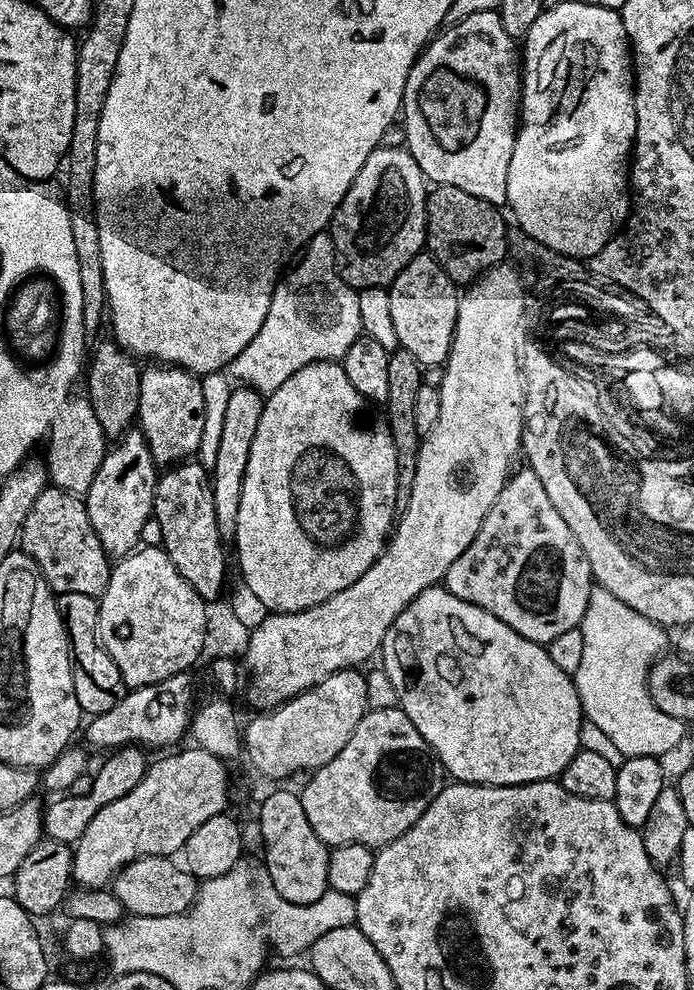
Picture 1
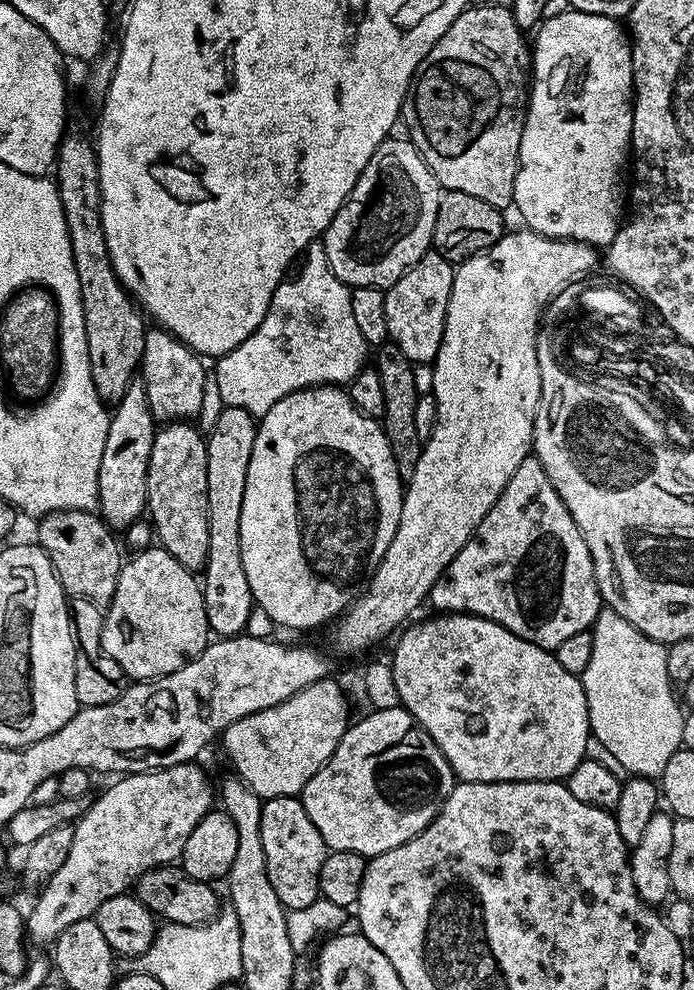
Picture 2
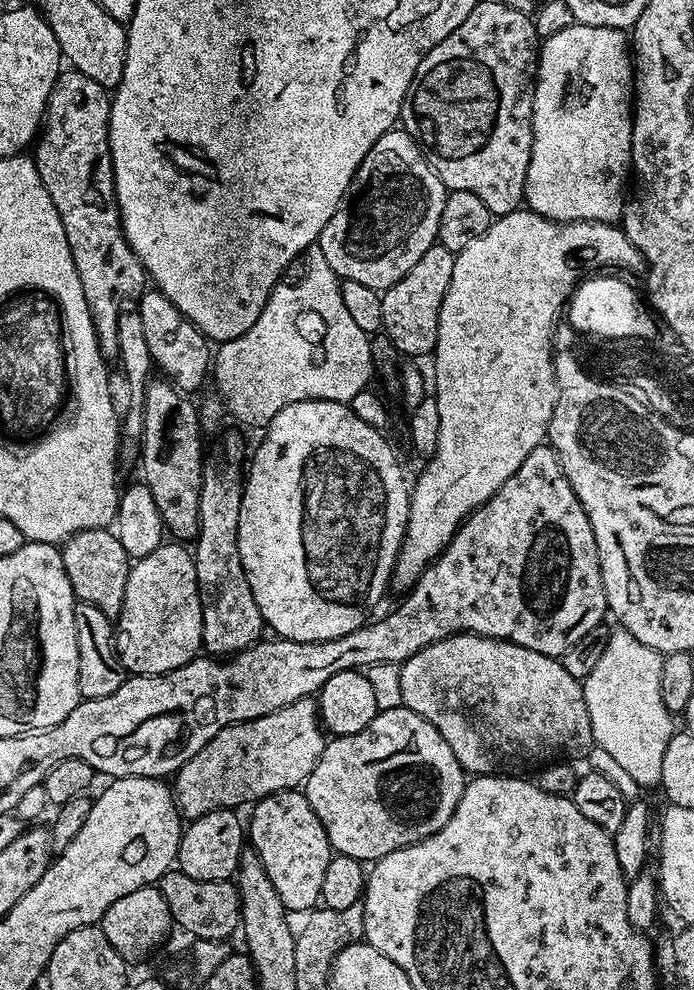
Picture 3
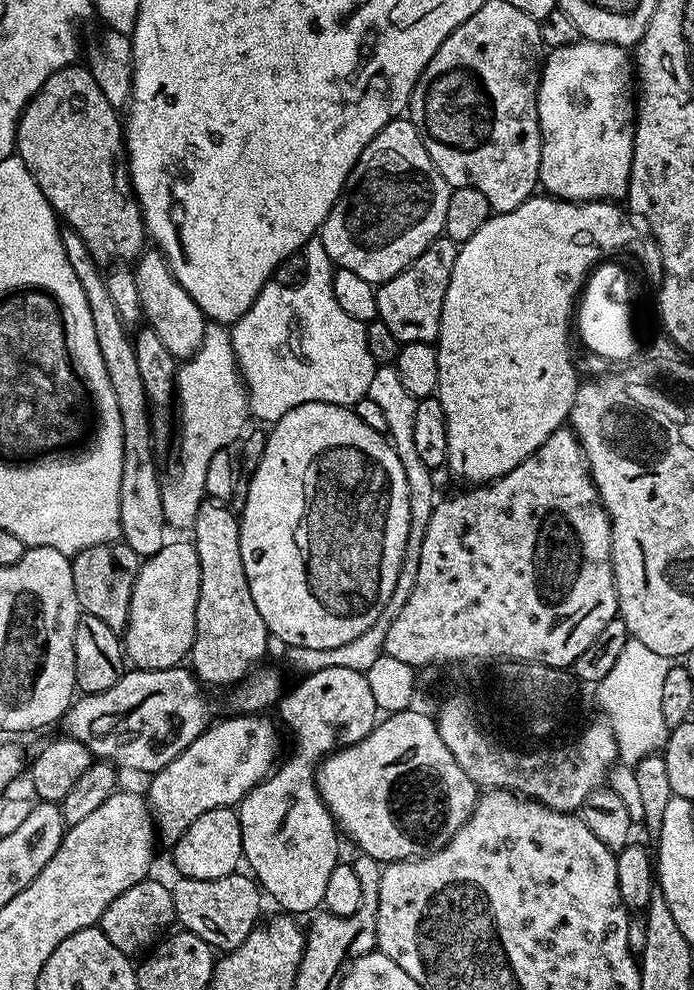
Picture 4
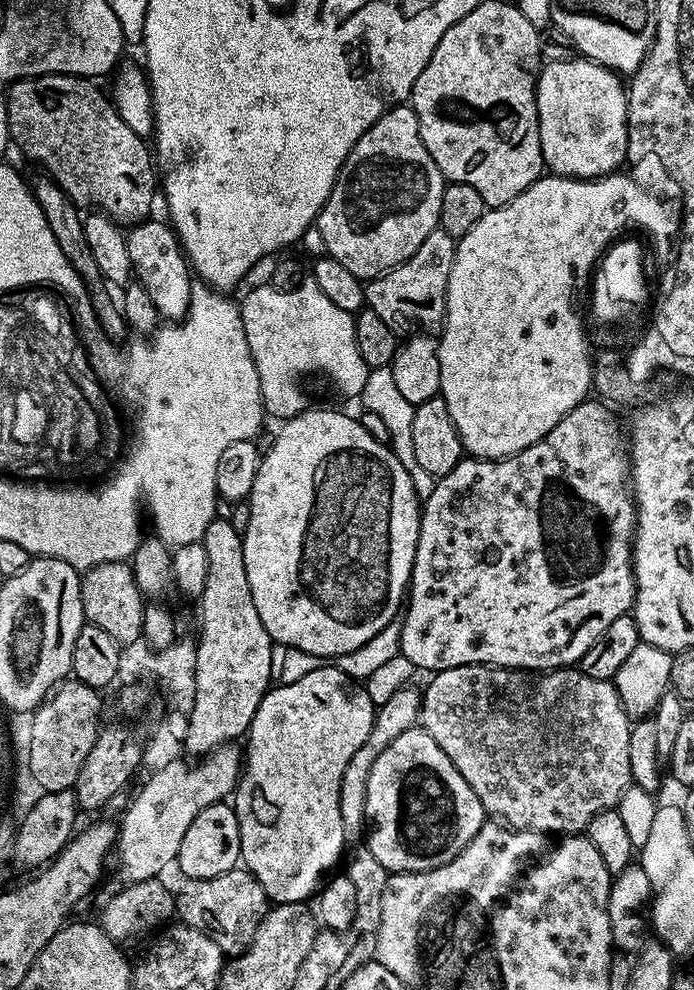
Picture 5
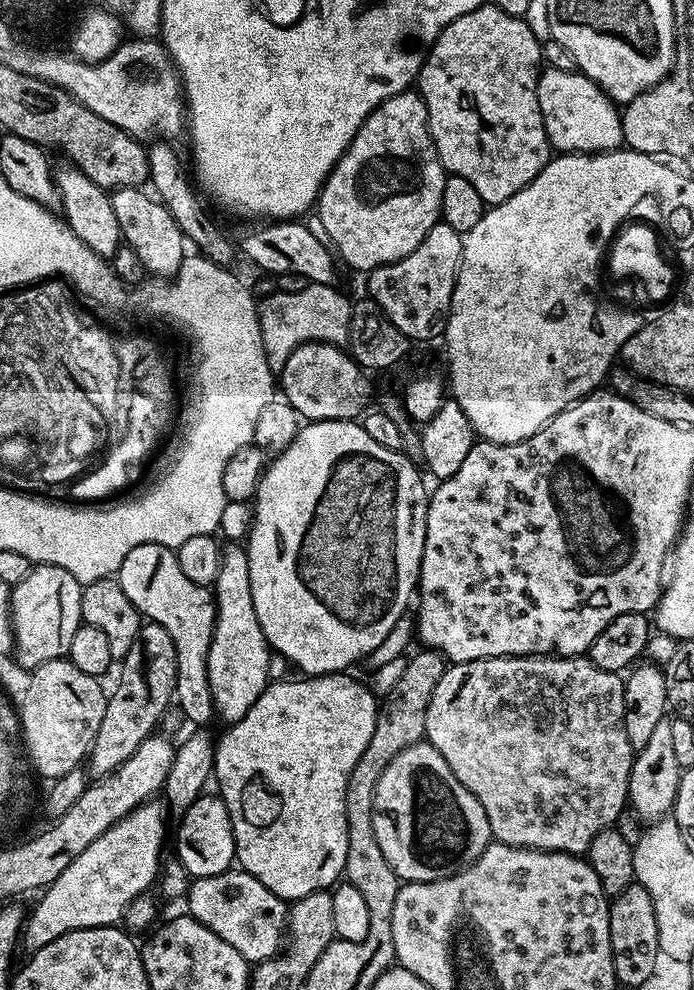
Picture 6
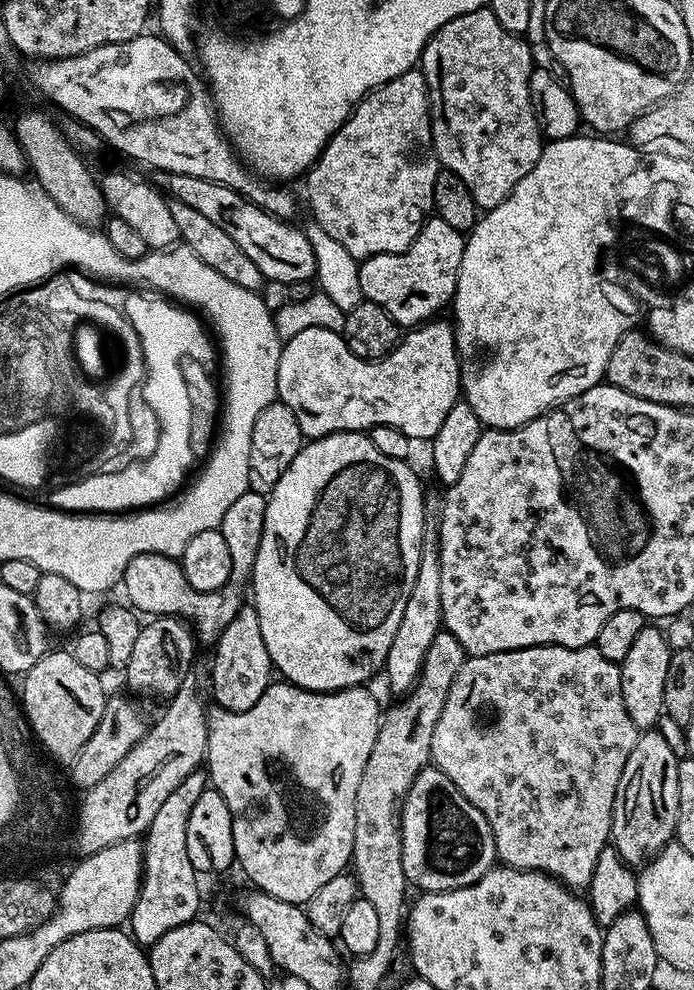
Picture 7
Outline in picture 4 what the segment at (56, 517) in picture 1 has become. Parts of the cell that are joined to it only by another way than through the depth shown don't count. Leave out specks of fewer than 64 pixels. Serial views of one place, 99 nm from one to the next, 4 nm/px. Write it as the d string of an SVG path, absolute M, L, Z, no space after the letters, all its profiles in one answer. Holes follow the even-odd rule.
M123 542L115 544L99 544L71 557L74 574L74 594L80 603L83 614L94 614L94 618L106 622L110 630L123 633L128 625L130 614L130 598L134 594L134 582L138 578L138 570L142 563L141 556L131 546Z

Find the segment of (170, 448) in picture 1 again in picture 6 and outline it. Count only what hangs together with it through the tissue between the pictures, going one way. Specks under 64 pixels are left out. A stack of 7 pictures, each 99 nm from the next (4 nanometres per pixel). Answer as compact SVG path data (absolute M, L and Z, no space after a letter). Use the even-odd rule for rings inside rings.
M124 187L117 188L111 193L112 205L114 206L114 212L118 216L118 222L121 230L124 234L123 241L138 254L138 258L142 259L145 273L148 273L151 277L157 279L171 279L175 277L177 271L179 271L182 261L186 255L186 239L181 232L177 222L175 222L170 211L165 205L156 199L153 195L149 196L142 192L143 189L139 187Z

